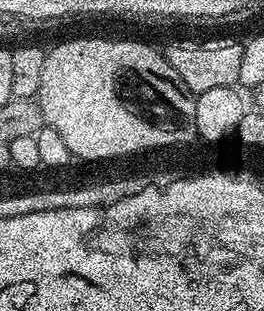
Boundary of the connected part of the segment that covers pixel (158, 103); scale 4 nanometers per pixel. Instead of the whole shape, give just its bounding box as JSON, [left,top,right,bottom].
[38,36,196,162]

